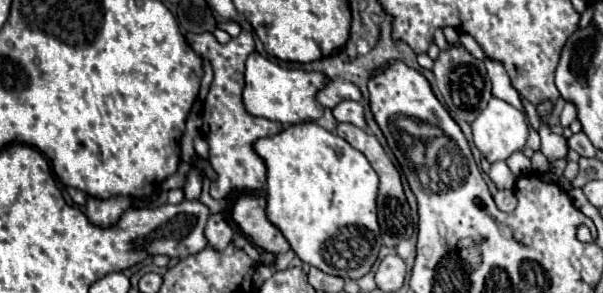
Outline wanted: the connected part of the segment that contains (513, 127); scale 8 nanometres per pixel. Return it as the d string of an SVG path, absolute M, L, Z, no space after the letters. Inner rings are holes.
M491 97L471 129L473 143L489 163L505 161L511 153L521 151L529 135L527 117L497 97Z

